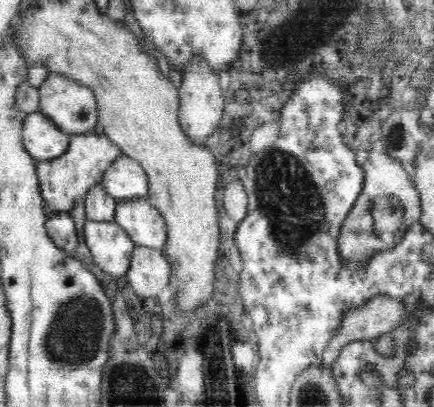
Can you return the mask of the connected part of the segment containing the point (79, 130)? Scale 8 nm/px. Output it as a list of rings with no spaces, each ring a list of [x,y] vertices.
[[[50,72],[40,84],[39,89],[39,112],[48,118],[60,131],[67,134],[89,134],[93,132],[98,122],[98,113],[94,91],[84,83],[78,83],[69,76]]]

